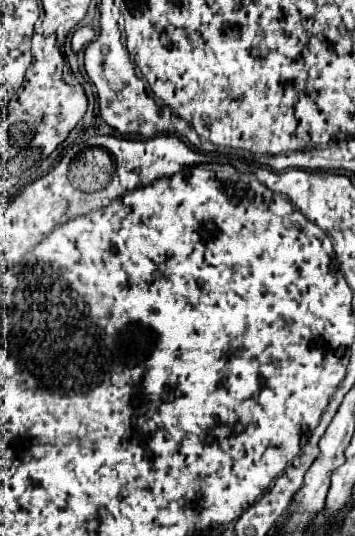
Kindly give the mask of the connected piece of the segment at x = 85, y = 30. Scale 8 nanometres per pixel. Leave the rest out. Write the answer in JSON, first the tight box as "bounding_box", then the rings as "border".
{"bounding_box":[71,27,95,53],"border":[[[79,27],[79,29],[73,33],[73,37],[71,37],[71,49],[73,49],[75,53],[81,51],[83,47],[87,47],[87,45],[93,41],[93,37],[95,37],[95,33],[93,33],[91,27]]]}

